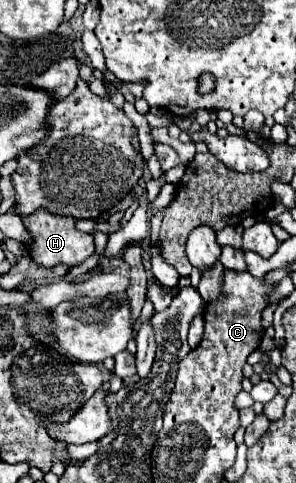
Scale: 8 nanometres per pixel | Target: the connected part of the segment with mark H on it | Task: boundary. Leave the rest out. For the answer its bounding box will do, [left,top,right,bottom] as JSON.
[23,210,95,268]

